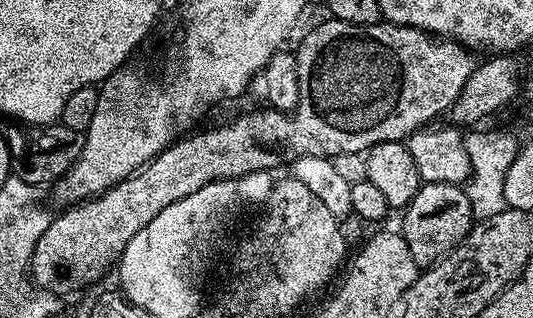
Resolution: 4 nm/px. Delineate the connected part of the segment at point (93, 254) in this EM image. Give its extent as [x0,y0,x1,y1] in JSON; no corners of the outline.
[31,18,475,294]

